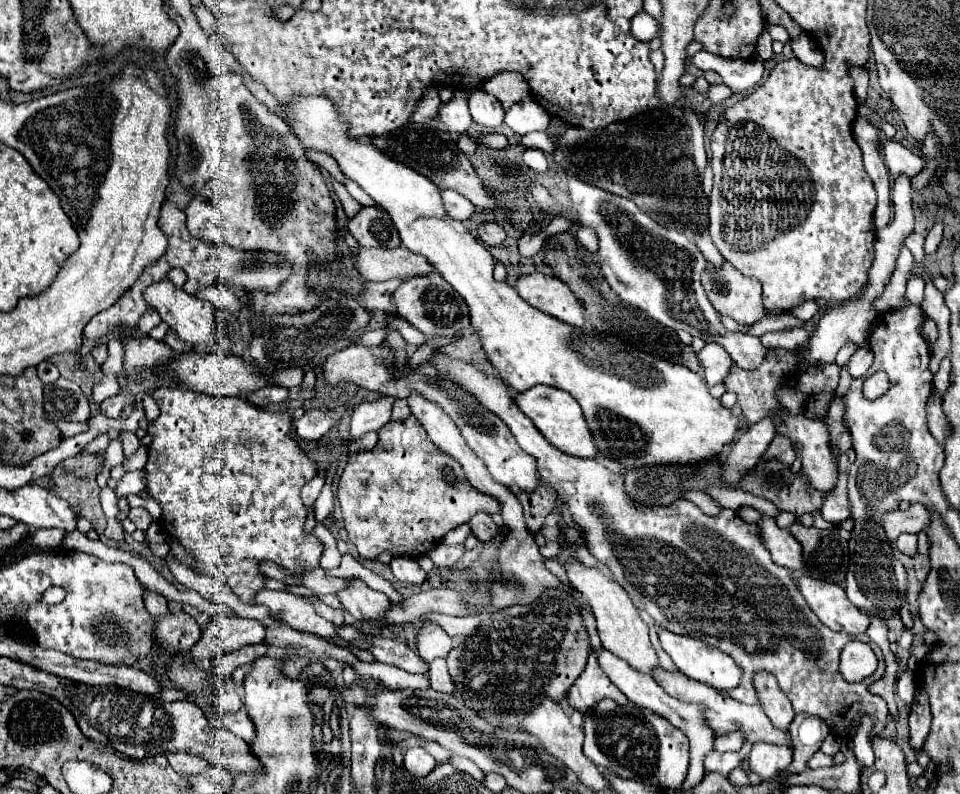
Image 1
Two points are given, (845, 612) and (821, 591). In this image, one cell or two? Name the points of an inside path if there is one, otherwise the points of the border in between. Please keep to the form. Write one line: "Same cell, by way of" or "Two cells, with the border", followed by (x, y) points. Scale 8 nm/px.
Same cell, by way of (831, 606)

